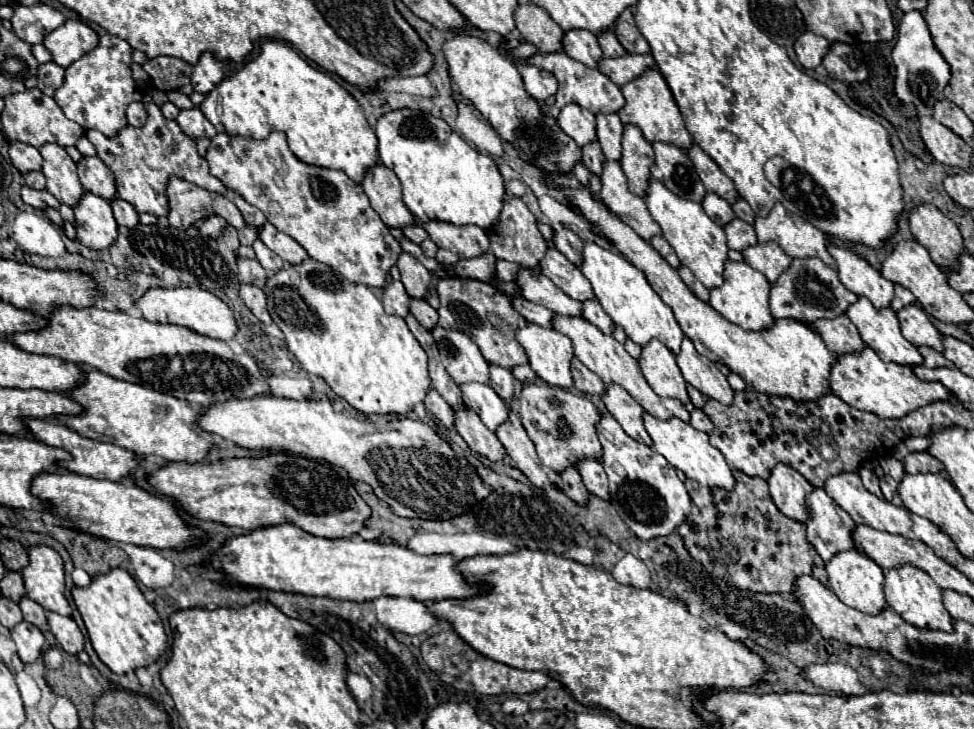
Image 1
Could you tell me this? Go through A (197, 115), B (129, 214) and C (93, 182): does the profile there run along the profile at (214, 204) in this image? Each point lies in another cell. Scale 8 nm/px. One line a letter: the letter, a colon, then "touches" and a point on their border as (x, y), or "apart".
A: apart
B: apart
C: apart

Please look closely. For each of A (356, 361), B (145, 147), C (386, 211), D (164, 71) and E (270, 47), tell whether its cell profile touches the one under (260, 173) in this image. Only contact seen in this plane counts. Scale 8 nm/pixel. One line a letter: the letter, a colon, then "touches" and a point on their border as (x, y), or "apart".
A: touches (340, 273)
B: touches (215, 176)
C: touches (372, 207)
D: apart
E: touches (292, 151)

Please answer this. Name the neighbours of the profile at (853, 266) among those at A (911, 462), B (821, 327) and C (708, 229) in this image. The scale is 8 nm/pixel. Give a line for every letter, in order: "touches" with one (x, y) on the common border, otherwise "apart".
A: apart
B: apart
C: apart

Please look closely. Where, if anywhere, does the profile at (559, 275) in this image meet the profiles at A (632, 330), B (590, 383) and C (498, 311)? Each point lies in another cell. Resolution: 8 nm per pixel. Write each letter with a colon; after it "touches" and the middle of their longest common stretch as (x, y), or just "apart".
A: touches (587, 279)
B: apart
C: apart

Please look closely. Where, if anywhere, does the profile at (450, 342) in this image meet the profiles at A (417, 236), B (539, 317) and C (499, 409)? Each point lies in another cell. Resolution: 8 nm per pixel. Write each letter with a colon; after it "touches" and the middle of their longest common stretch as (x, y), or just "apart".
A: apart
B: apart
C: touches (473, 381)

